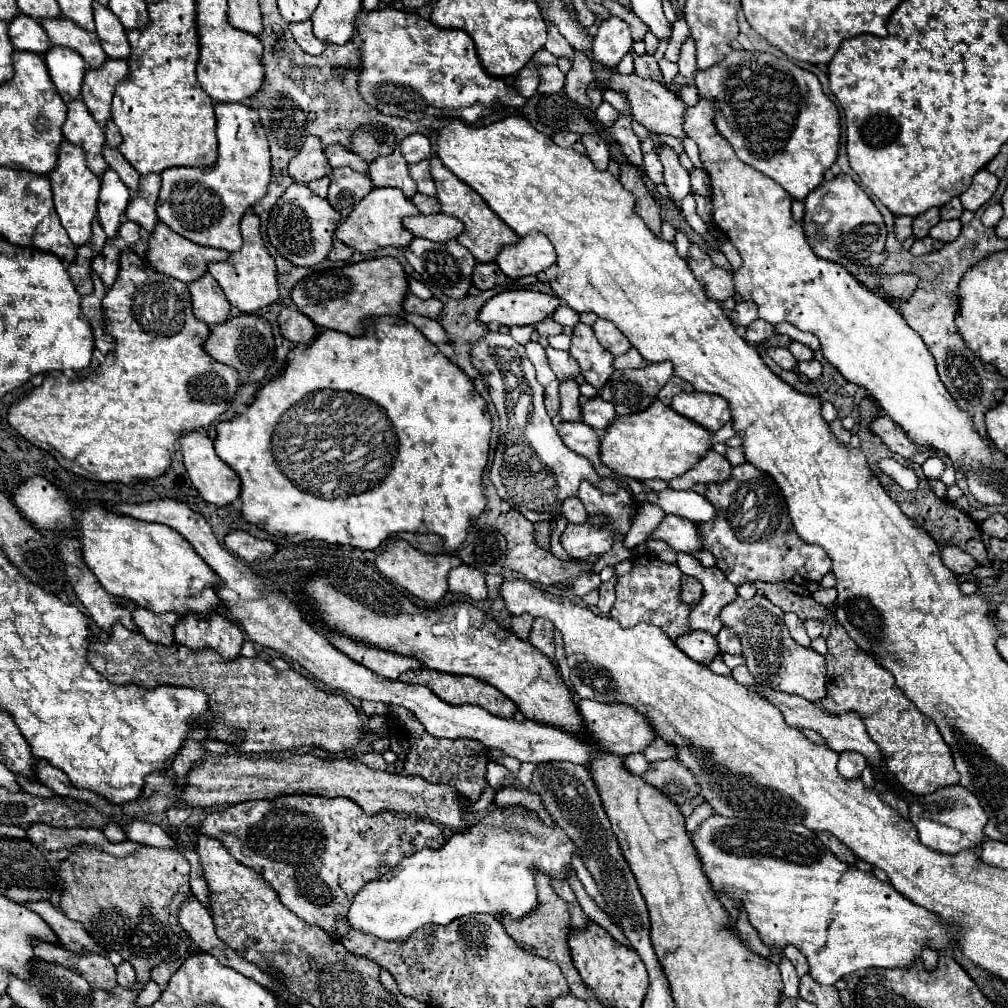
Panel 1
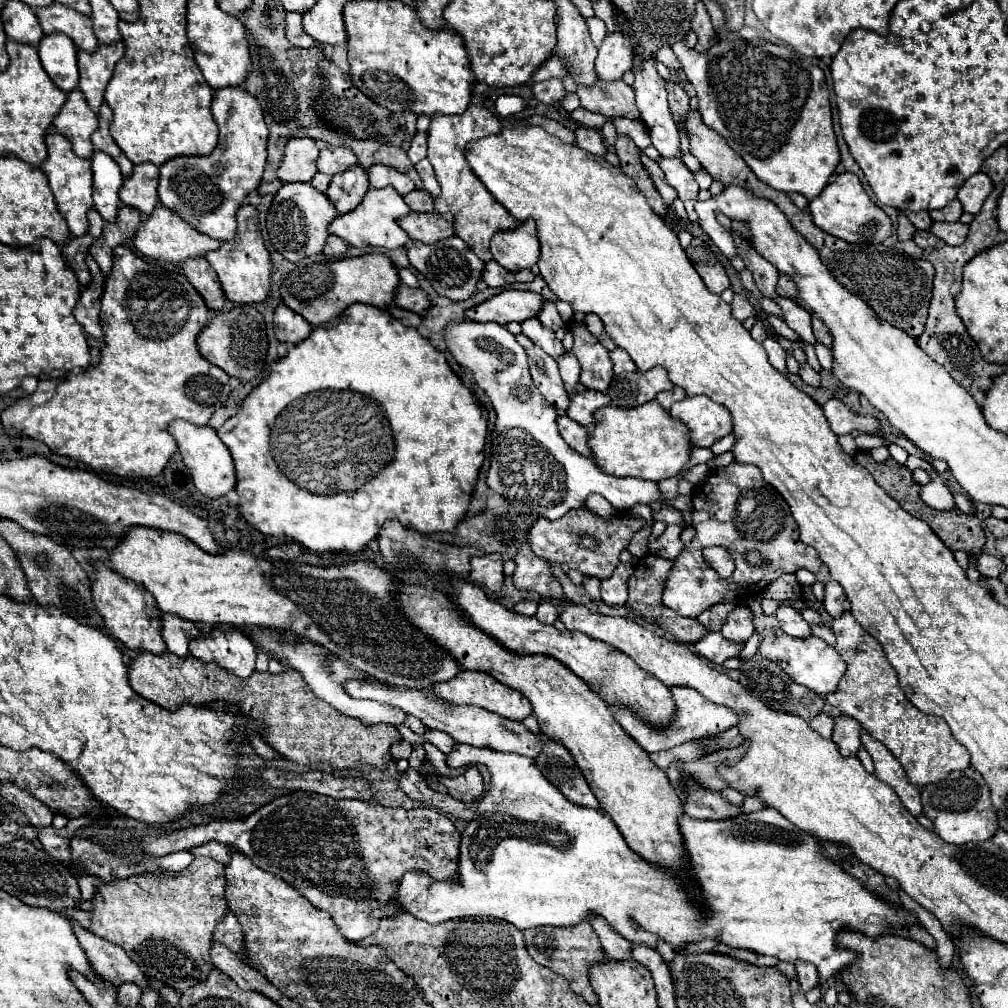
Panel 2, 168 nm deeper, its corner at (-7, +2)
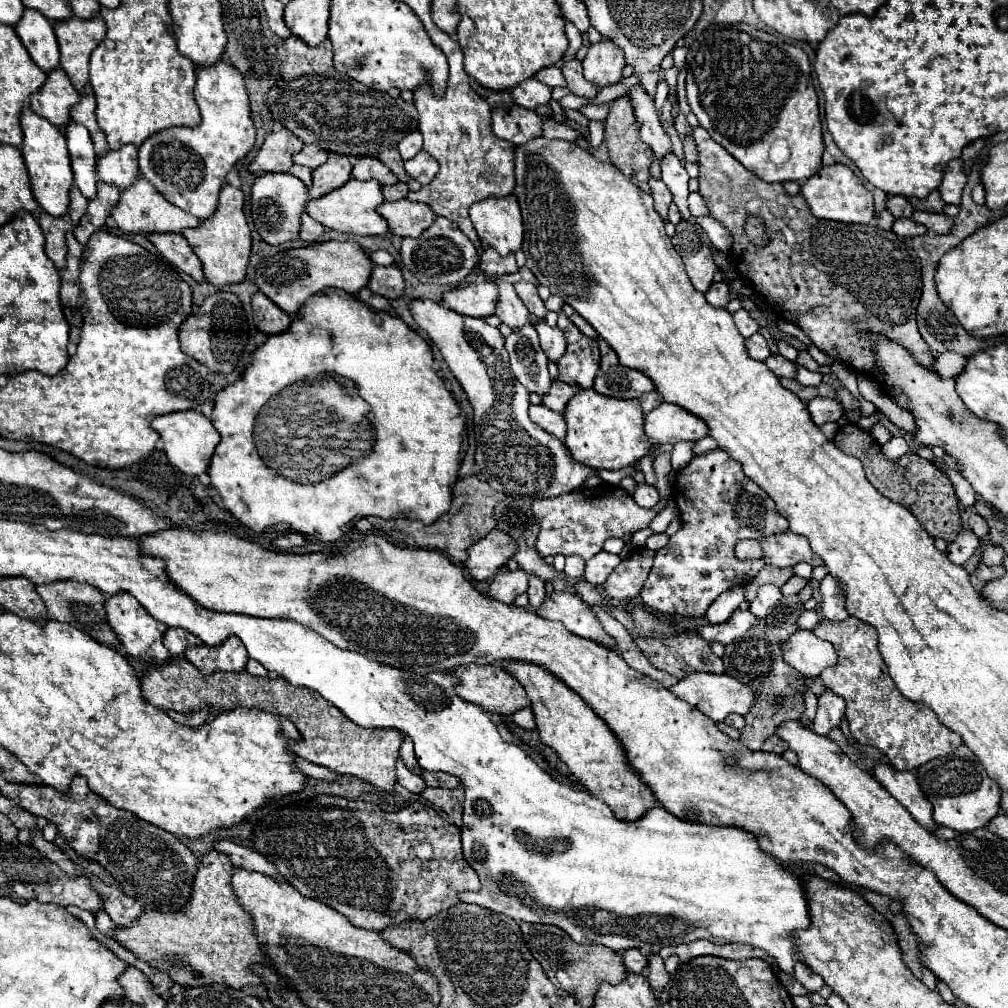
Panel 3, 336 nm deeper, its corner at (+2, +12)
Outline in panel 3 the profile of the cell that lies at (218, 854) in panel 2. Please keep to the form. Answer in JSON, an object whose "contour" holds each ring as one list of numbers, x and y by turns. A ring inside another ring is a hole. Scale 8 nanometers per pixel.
{"contour":[[221,840,221,842,215,844,215,848,221,850,221,852,225,852,237,868,245,868,249,872,261,872,261,874,271,876,275,882,281,882,281,884,285,882,285,878,281,878,279,872,275,872,273,864,269,860,265,860,263,854,259,854,259,852,247,848,247,846,239,846,239,844]]}

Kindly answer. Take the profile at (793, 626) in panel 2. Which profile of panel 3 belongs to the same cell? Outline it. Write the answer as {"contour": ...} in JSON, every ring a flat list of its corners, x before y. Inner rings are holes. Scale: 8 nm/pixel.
{"contour":[[767,584,767,586,761,586,761,588,759,588,759,592,757,592,755,600,751,602,749,610,751,610,757,618,765,618,767,610,773,608,779,600,781,600,781,592,779,592,779,588]]}

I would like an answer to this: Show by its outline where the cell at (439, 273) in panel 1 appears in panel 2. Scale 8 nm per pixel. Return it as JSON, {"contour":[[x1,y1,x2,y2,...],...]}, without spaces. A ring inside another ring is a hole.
{"contour":[[450,236,434,244,412,242,412,248,408,248,408,260,418,272,422,272,430,280,438,294,450,300,468,300,476,290,480,272,484,270,484,262,458,236]]}

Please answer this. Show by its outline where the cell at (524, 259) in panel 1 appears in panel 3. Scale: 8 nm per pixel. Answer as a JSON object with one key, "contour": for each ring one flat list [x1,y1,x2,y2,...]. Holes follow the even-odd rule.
{"contour":[[515,196,487,198,475,202,469,210,479,240,493,246,501,256,517,252,523,244,523,220]]}

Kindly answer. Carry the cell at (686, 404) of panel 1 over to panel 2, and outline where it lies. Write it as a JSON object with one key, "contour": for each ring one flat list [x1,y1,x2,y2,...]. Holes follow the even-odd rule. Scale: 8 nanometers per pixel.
{"contour":[[690,396,690,398,684,398,680,402,674,402,672,408,670,408,670,414,678,420,682,420,690,434,692,434,692,444,694,446,702,446,702,448,710,448,716,440,724,438,726,434,732,432,732,416,730,416,730,410,708,400,708,396]]}

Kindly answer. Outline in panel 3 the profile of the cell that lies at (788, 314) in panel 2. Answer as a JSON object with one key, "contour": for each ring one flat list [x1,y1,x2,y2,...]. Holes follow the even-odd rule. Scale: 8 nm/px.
{"contour":[[809,346,809,348,807,348,807,352,815,358,815,362,817,362,819,366,831,366,833,362,837,362,837,358,833,358,833,356,829,356,829,354,821,352,817,346]]}

